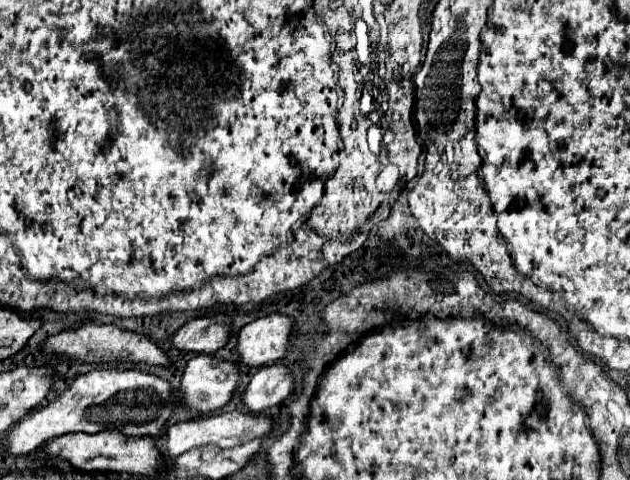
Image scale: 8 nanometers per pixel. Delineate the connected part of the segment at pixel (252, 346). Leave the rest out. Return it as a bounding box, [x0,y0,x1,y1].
[236,315,292,367]

